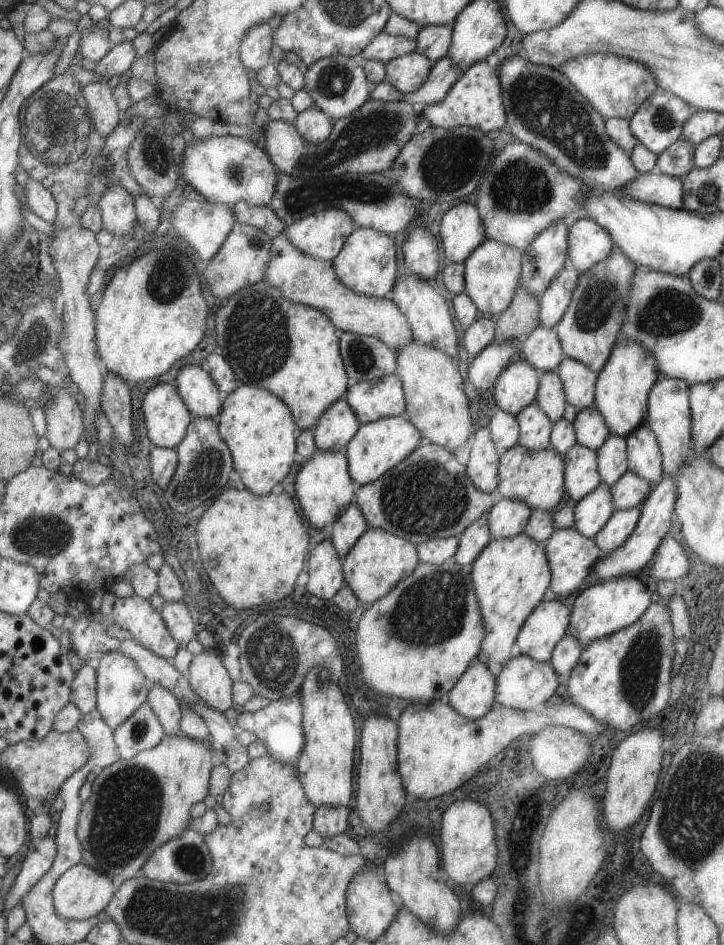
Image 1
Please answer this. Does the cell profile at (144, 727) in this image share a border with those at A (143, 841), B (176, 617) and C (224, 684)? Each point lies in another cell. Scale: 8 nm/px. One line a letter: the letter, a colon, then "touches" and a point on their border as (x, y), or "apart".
A: touches (141, 750)
B: apart
C: apart

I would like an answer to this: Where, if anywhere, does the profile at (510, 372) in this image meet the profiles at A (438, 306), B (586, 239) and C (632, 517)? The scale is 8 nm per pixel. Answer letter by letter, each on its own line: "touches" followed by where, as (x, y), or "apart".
A: apart
B: apart
C: apart

